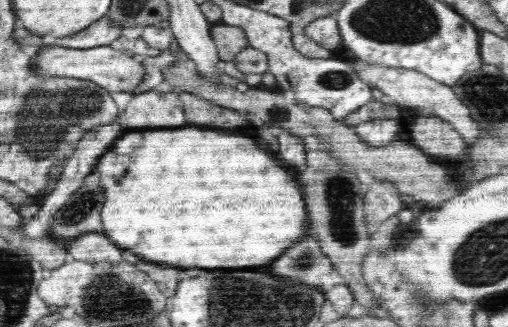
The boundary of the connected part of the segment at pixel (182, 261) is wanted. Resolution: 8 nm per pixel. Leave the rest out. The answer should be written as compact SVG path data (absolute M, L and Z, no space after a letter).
M180 127L180 129L156 129L156 131L146 131L146 133L128 133L122 139L114 143L114 149L110 147L98 159L98 163L93 168L94 172L100 174L100 186L104 192L104 205L100 211L102 218L102 232L122 249L130 249L132 253L154 261L154 263L166 263L174 267L200 267L200 269L216 269L216 267L252 267L252 265L266 265L280 257L286 249L296 245L306 229L308 229L308 215L306 215L306 205L302 197L302 187L296 183L294 175L270 155L268 149L258 145L254 139L236 135L236 133L222 133L222 131L212 131L212 129L198 129L198 127Z

